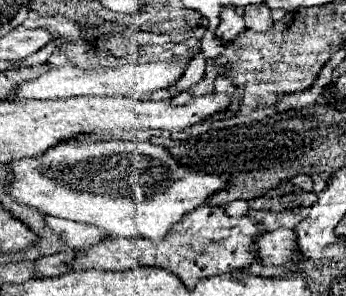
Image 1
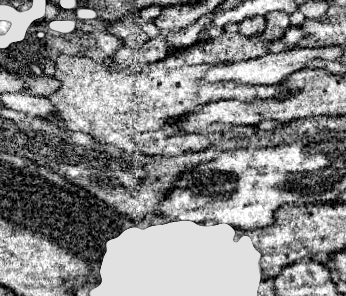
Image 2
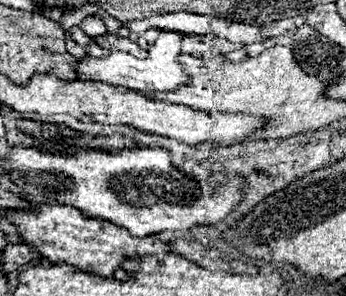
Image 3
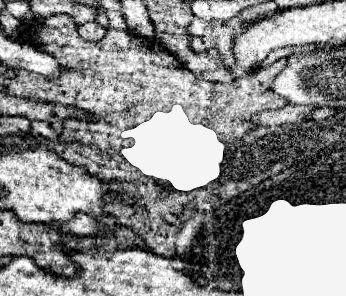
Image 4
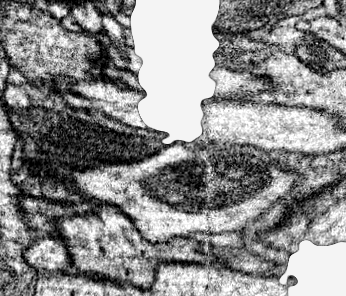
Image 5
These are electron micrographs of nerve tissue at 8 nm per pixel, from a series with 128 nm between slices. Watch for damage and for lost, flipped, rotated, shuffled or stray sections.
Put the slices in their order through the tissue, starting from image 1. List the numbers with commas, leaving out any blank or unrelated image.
1, 5, 3, 2, 4

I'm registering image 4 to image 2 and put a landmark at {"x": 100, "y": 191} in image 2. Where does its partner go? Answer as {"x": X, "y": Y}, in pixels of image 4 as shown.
{"x": 245, "y": 191}

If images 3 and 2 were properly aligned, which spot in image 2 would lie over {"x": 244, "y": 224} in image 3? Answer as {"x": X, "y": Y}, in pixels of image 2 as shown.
{"x": 96, "y": 225}

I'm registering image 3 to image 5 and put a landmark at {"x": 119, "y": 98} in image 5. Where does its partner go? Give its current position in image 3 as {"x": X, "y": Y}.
{"x": 120, "y": 96}

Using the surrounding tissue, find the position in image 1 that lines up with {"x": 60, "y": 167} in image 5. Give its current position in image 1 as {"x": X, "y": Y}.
{"x": 284, "y": 168}

